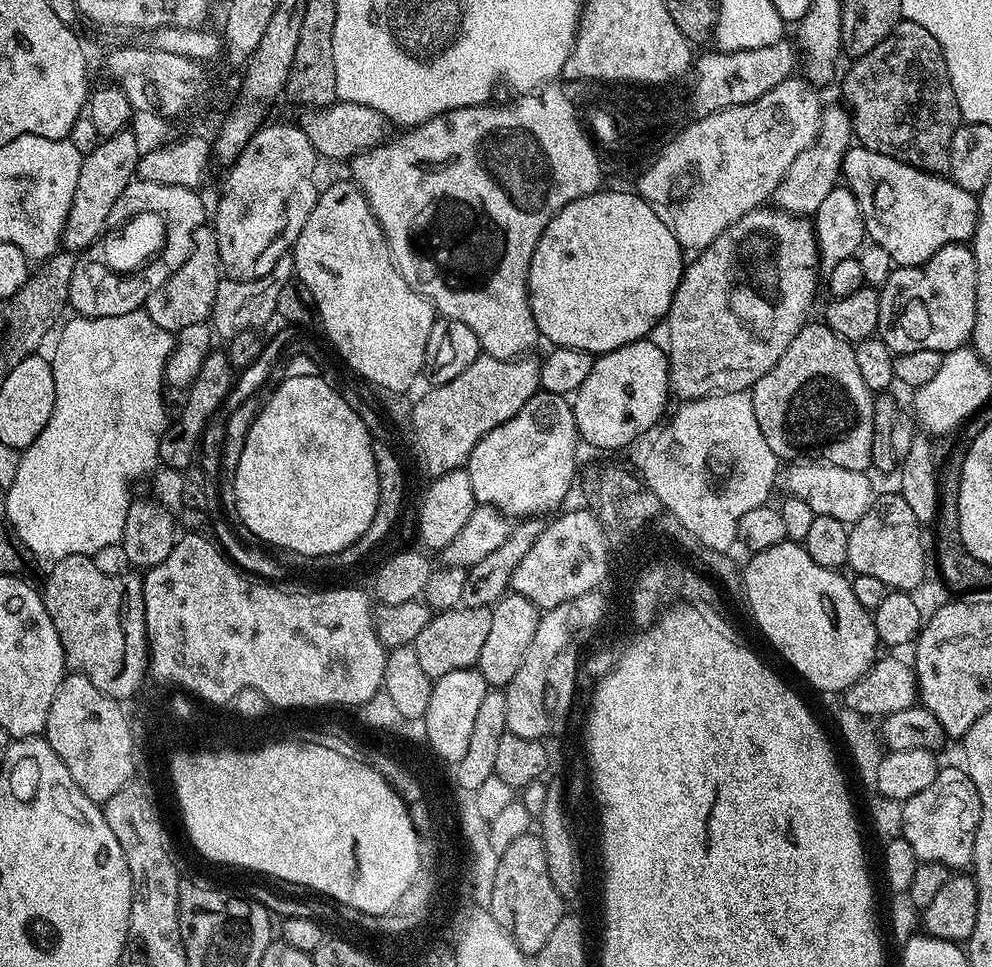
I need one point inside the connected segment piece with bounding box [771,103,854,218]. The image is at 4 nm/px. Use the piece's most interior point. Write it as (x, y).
(818, 169)

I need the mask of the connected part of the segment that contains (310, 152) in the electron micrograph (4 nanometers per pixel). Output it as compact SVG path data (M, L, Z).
M268 122L250 138L246 150L227 169L228 177L216 204L214 227L220 266L227 279L256 279L265 267L264 255L276 243L287 245L302 234L318 195L316 163L315 146L295 123Z

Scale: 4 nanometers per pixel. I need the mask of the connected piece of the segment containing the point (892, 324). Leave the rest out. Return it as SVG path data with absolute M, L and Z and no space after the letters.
M967 243L947 244L935 252L924 264L909 268L893 267L890 278L879 289L878 336L893 354L910 350L938 350L953 352L971 341L974 330L974 254Z

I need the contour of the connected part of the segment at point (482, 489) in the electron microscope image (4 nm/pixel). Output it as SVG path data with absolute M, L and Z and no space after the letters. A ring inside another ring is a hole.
M535 392L514 418L494 426L474 446L466 471L477 504L494 506L509 518L536 518L544 514L540 512L559 509L572 488L572 479L578 476L576 444L576 419L569 397Z

